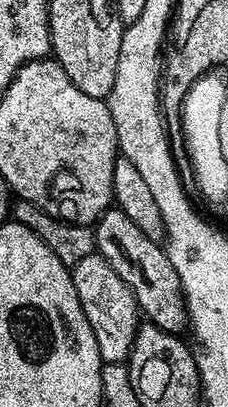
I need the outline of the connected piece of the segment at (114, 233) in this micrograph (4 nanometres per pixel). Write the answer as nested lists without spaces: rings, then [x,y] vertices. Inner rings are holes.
[[[110,209],[97,220],[95,224],[95,234],[97,237],[96,254],[102,255],[107,261],[107,265],[111,265],[111,269],[115,269],[115,273],[119,273],[119,277],[123,277],[123,281],[135,293],[137,298],[137,306],[140,314],[144,316],[148,322],[153,323],[159,329],[181,333],[184,327],[190,326],[189,309],[185,305],[185,292],[181,289],[179,281],[179,273],[175,273],[175,265],[171,265],[168,250],[162,244],[151,241],[151,237],[146,237],[131,220],[127,218],[127,213],[116,209]]]

